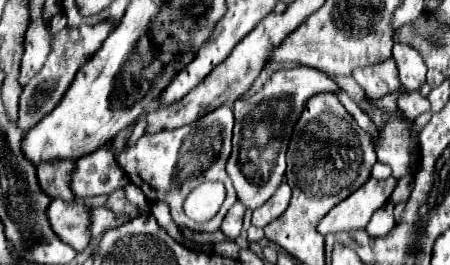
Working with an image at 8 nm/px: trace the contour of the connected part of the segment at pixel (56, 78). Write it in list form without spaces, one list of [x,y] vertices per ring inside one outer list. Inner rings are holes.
[[[100,22],[96,26],[76,26],[72,30],[64,28],[52,36],[52,54],[48,56],[44,68],[30,80],[30,84],[24,88],[20,96],[18,126],[24,132],[34,128],[48,112],[52,112],[52,108],[62,100],[64,92],[72,84],[78,68],[100,48],[100,44],[108,38],[110,30],[112,30],[112,22]]]

